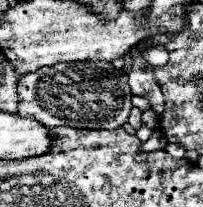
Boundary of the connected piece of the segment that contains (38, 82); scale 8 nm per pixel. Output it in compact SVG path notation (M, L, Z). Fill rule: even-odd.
M73 62L67 64L67 82L57 82L53 68L41 68L39 72L19 78L19 116L37 120L47 128L73 126L89 130L115 130L127 122L131 112L131 88L127 74L113 68L111 62Z

